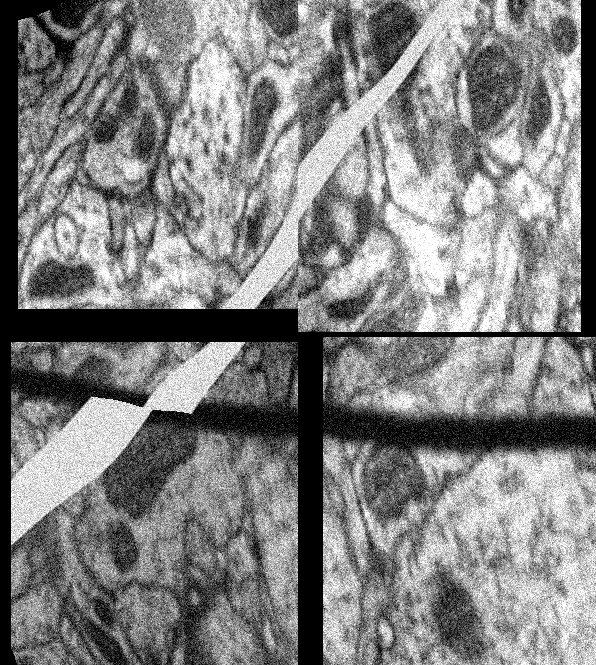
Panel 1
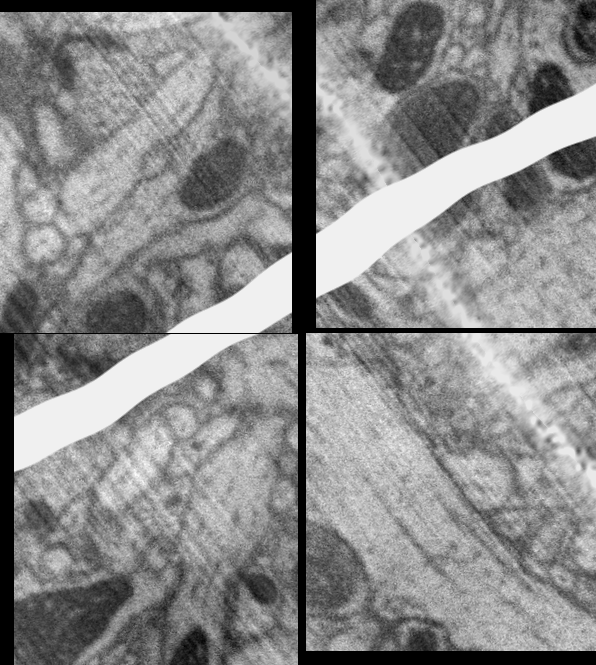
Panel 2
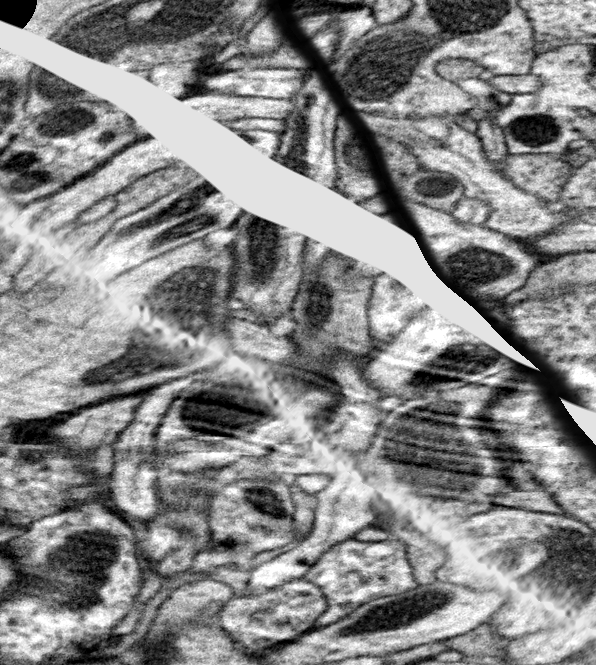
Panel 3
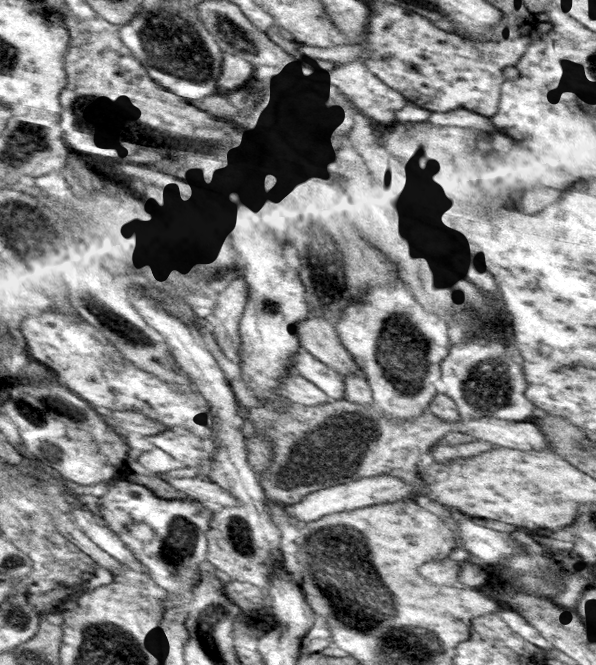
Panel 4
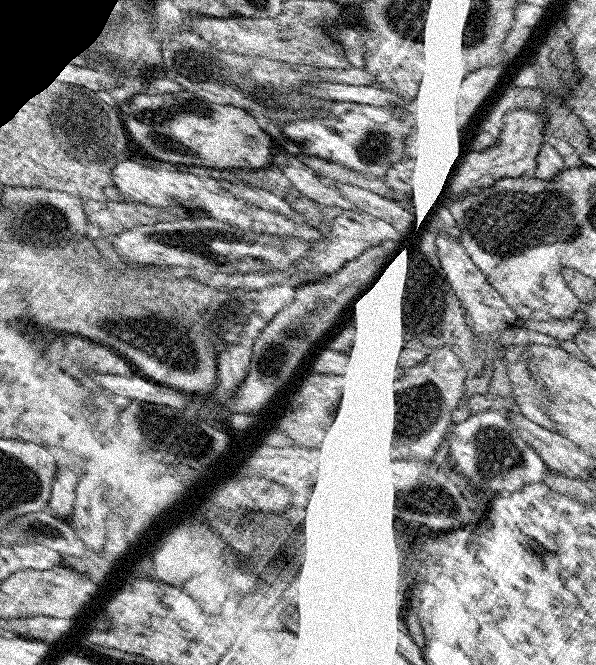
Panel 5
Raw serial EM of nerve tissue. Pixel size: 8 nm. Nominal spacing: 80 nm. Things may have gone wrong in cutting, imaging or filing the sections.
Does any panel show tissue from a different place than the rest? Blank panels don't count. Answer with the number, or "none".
2

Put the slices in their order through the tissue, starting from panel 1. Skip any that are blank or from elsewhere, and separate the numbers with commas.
1, 4, 5, 3

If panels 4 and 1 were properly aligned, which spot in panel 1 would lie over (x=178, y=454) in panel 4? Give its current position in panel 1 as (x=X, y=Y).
(x=156, y=248)

